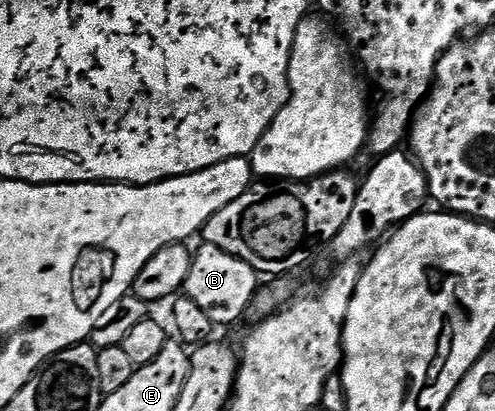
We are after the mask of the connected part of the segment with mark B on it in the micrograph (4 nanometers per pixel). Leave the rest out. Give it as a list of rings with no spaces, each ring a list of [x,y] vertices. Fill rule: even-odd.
[[[202,243],[199,251],[193,252],[192,269],[188,269],[188,281],[184,294],[208,317],[212,317],[215,325],[234,323],[245,311],[251,310],[254,296],[260,290],[260,276],[248,261],[240,261],[240,257],[232,257],[232,253],[224,253],[224,249],[216,249],[216,245]]]

